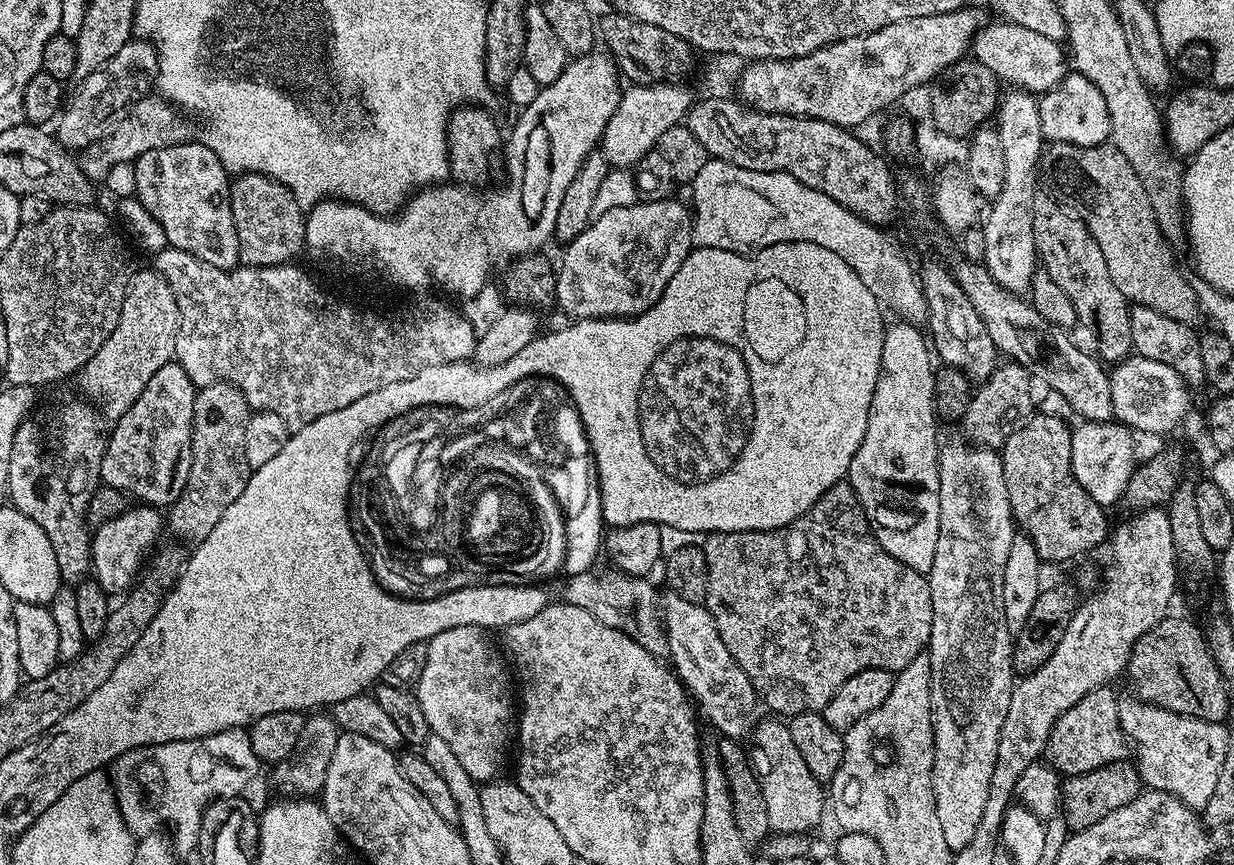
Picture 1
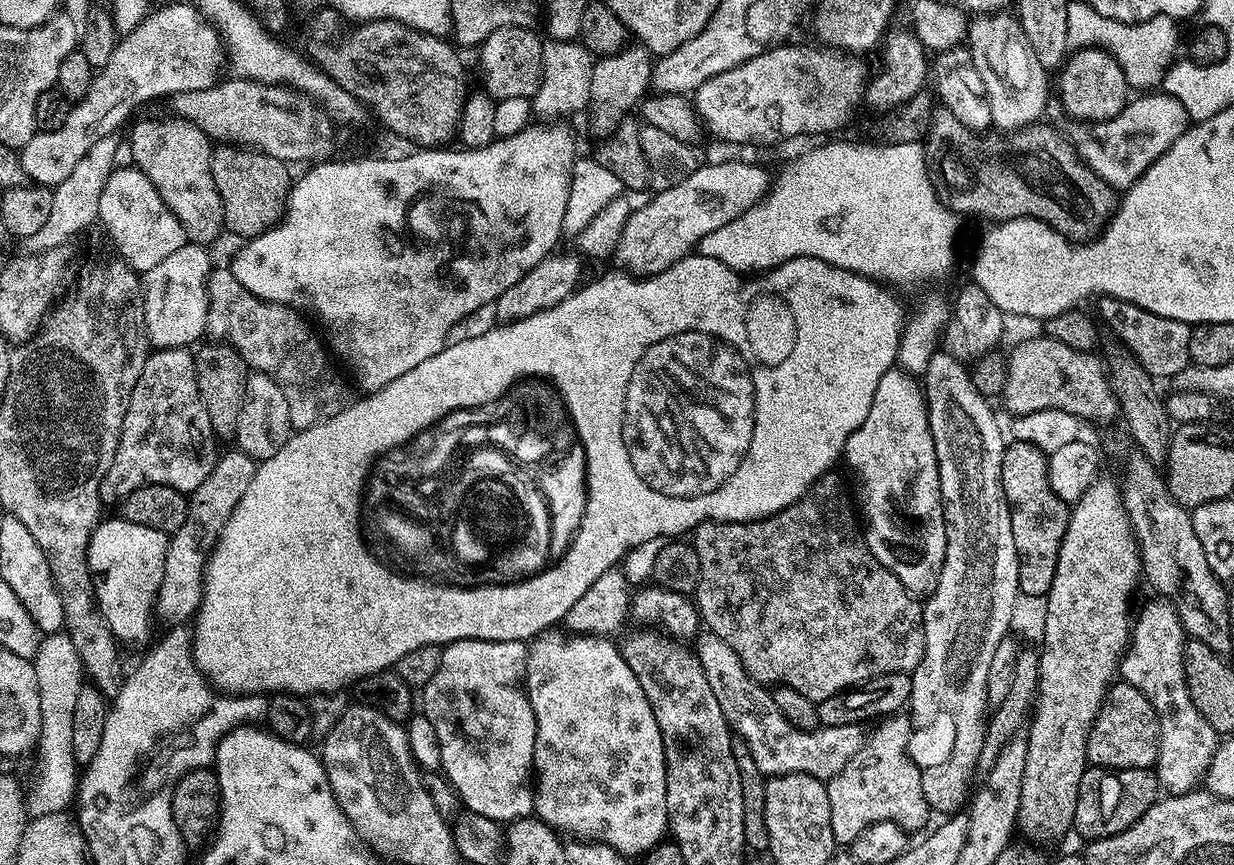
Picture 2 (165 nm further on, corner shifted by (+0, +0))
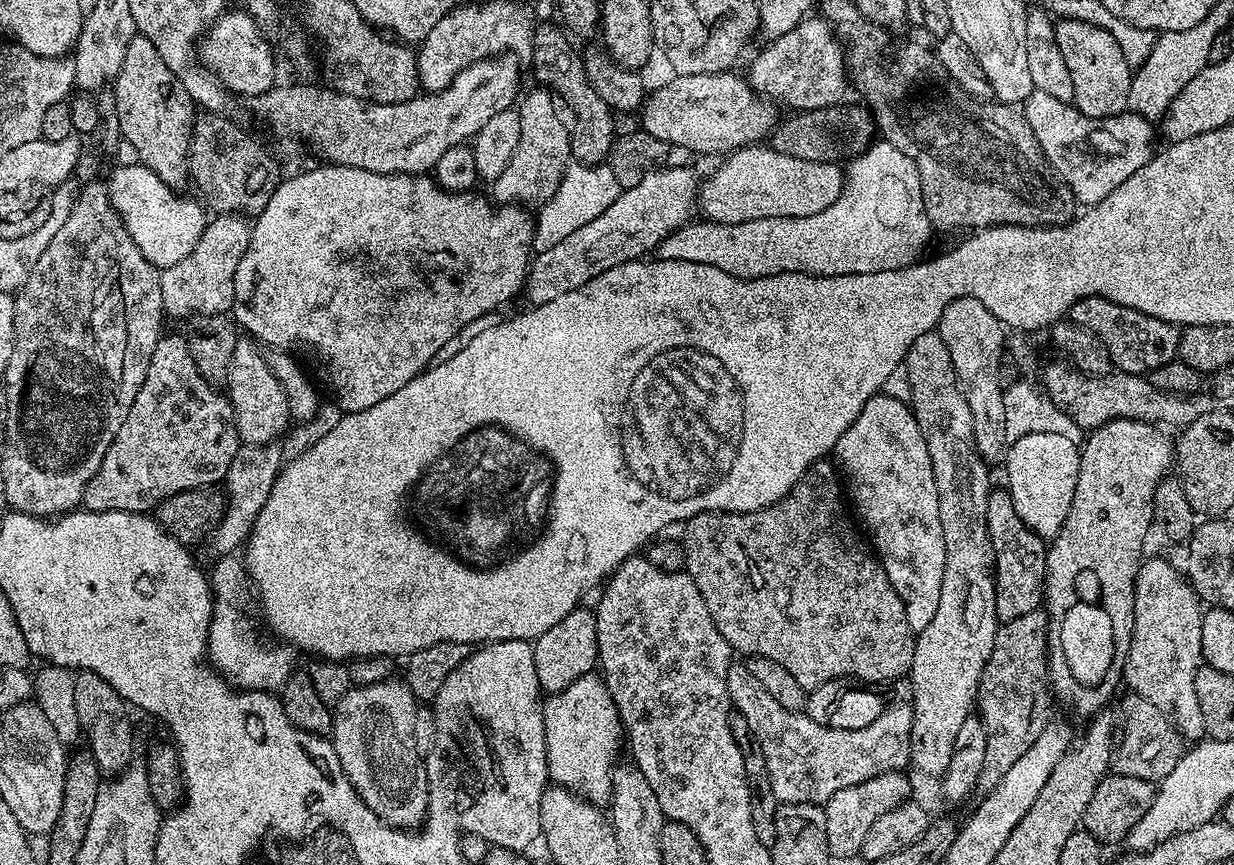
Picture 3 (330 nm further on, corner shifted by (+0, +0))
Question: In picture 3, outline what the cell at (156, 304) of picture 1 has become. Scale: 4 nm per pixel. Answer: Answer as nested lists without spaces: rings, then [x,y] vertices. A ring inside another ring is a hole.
[[[216,214],[205,223],[202,238],[182,258],[182,262],[174,262],[174,266],[163,269],[160,273],[162,286],[162,302],[164,311],[169,317],[184,316],[218,316],[233,311],[234,274],[238,270],[238,262],[246,254],[250,224],[245,217],[235,214]]]

